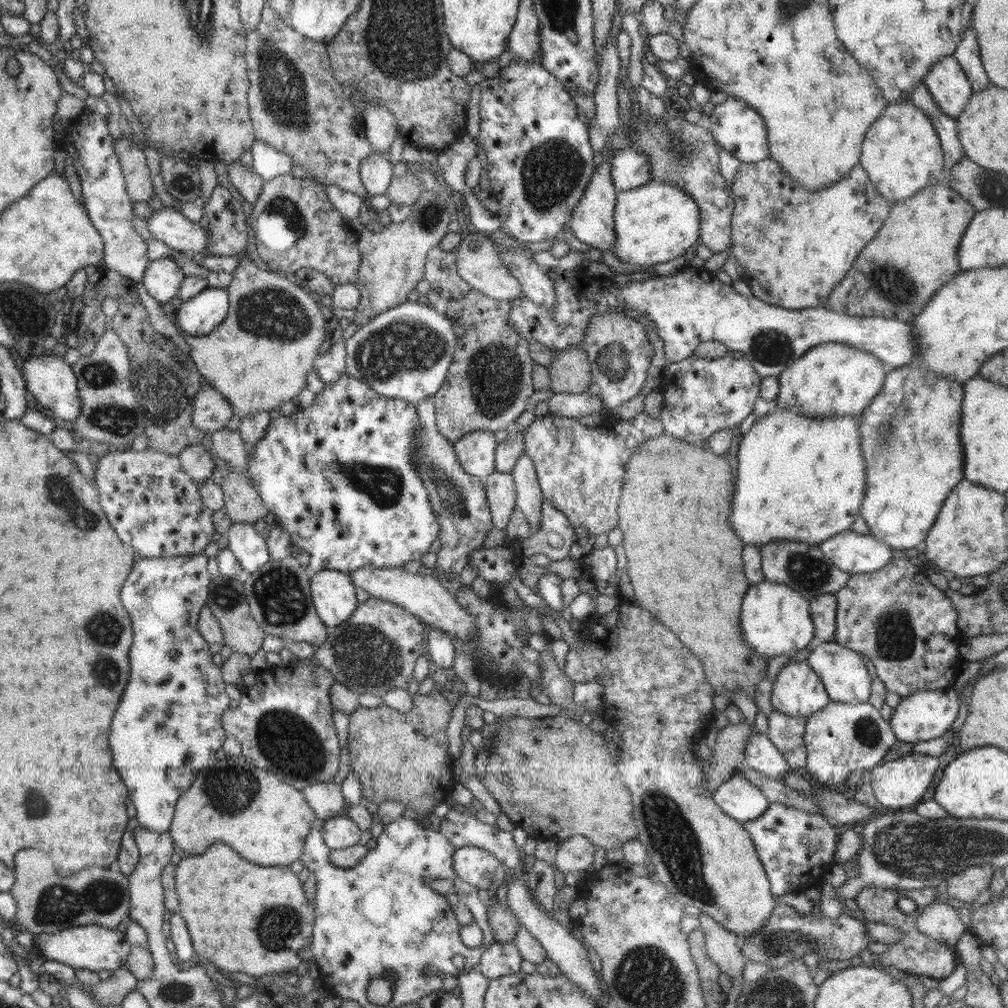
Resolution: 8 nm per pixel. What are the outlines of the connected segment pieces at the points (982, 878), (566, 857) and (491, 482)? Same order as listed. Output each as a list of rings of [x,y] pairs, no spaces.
[[[990,864],[974,865],[947,879],[947,892],[951,898],[972,903],[992,884],[995,867]]]
[[[575,834],[560,842],[555,856],[555,868],[564,875],[568,872],[585,872],[594,860],[596,848],[585,836]]]
[[[494,471],[483,481],[493,526],[505,529],[515,509],[516,489],[511,473]]]

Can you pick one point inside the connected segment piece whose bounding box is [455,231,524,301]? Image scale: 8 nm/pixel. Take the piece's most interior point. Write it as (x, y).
(477, 262)

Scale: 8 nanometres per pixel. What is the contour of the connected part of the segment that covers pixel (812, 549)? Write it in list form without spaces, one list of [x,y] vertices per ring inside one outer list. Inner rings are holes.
[[[775,540],[775,542],[762,544],[759,549],[764,578],[770,582],[779,582],[792,590],[797,590],[808,601],[815,596],[835,594],[851,577],[847,572],[834,566],[824,556],[819,545],[810,545],[794,540]]]

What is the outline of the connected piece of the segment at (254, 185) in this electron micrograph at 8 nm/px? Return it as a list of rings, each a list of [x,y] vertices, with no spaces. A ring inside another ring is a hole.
[[[232,161],[227,166],[227,173],[232,186],[236,188],[246,202],[254,205],[258,201],[258,196],[262,194],[265,181],[256,172],[253,167],[246,167],[240,161]]]

